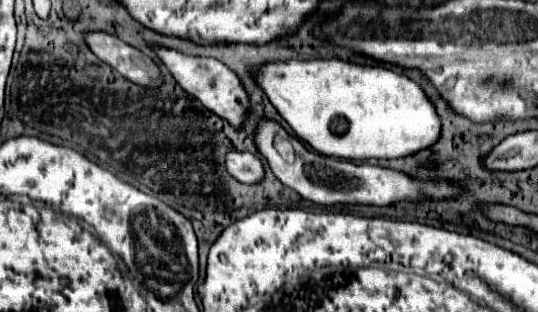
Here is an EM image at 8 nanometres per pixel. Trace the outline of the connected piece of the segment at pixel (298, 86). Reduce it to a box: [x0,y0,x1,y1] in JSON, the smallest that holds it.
[250,59,440,159]

